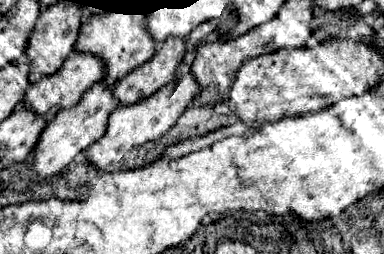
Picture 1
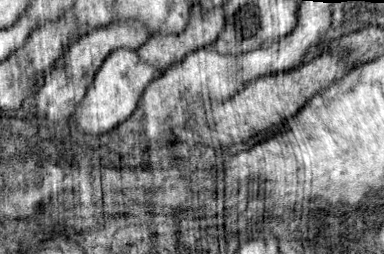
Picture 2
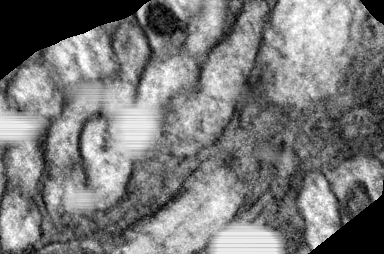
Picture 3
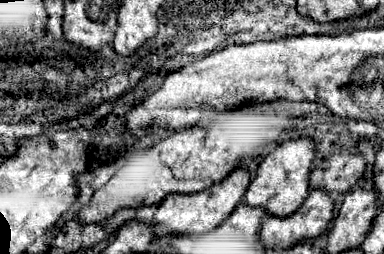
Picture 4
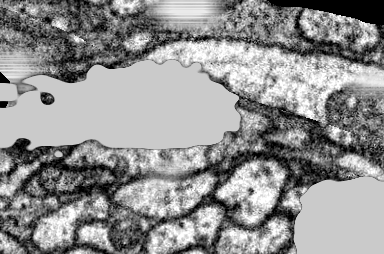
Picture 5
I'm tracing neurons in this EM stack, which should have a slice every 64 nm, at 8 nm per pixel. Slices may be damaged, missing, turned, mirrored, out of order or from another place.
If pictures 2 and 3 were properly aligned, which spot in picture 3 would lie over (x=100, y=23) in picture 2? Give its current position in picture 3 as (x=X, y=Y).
(x=53, y=119)

